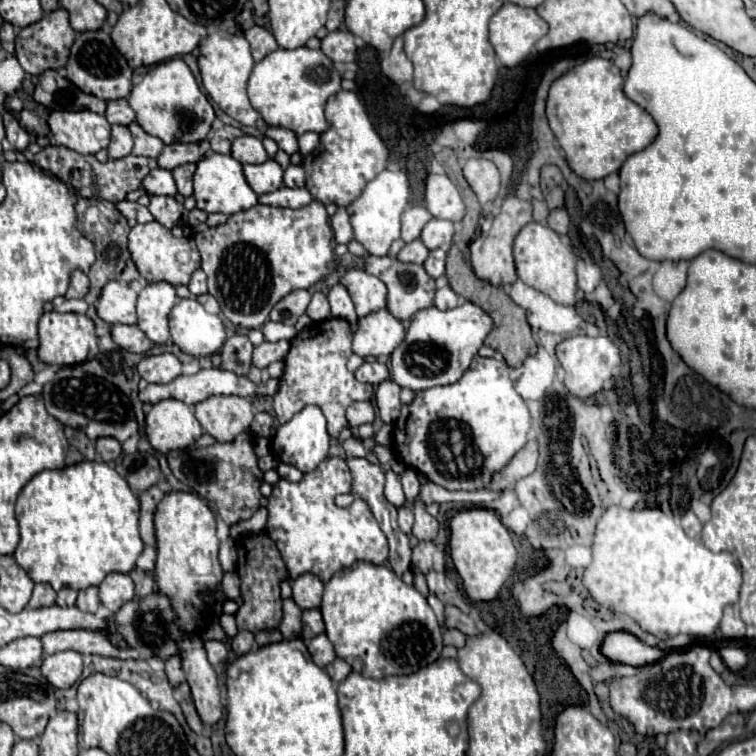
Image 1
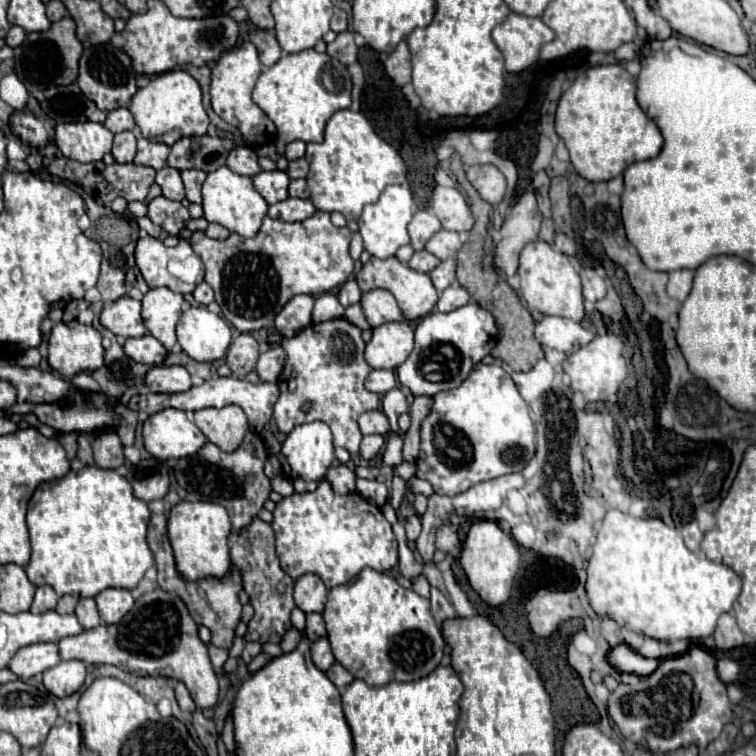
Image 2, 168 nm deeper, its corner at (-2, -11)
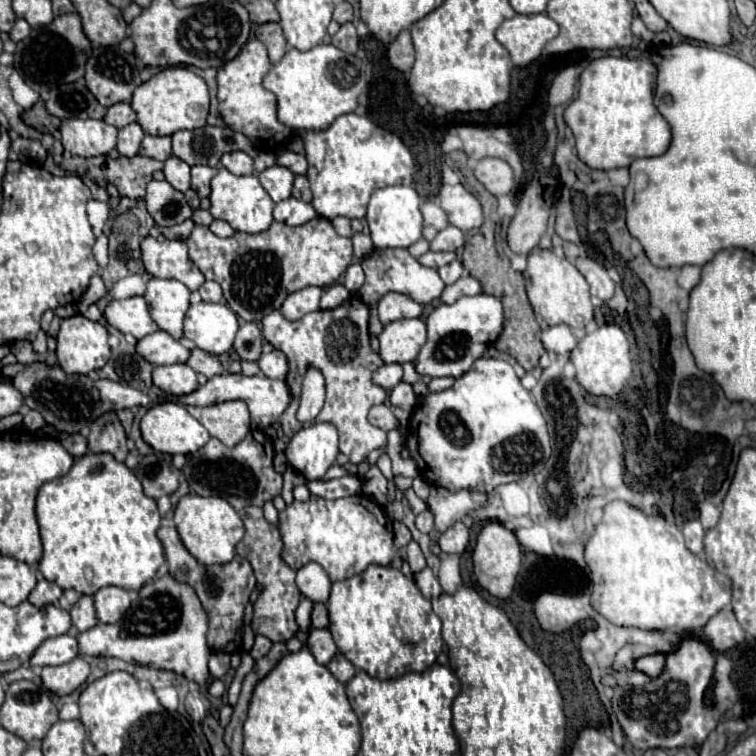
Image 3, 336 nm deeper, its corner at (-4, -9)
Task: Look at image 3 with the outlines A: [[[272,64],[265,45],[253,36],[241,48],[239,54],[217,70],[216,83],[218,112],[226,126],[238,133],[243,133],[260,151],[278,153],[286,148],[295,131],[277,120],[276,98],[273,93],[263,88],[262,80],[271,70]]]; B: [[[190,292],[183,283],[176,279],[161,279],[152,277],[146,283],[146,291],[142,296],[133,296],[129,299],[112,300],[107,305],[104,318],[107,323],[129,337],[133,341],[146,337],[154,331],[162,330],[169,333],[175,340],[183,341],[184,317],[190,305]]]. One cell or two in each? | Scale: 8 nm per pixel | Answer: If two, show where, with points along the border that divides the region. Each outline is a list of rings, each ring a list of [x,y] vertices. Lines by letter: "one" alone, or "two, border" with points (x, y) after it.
A: one
B: two, border (142, 295), (148, 306), (150, 317), (159, 329)

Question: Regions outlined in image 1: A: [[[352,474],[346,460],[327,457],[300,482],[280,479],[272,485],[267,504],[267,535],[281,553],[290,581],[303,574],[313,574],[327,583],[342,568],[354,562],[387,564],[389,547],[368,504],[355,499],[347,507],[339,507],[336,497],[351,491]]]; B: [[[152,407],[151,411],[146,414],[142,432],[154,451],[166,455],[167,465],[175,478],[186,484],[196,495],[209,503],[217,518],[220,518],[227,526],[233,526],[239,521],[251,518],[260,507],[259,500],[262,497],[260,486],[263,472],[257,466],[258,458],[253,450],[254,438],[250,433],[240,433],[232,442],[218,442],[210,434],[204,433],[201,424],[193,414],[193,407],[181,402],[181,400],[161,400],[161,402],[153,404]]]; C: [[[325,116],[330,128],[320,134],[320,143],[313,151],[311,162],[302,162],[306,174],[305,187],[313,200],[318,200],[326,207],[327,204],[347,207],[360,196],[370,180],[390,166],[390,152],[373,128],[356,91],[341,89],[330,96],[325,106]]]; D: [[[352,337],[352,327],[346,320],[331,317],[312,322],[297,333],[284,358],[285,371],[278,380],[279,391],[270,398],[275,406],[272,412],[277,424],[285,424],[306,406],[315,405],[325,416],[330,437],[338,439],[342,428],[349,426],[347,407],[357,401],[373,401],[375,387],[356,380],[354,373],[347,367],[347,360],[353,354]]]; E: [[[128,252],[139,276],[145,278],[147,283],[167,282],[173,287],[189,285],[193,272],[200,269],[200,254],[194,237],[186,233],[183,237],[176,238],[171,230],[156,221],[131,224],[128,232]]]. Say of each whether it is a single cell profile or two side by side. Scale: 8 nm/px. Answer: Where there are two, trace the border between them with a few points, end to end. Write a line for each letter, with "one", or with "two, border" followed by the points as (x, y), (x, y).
A: one
B: two, border (203, 432), (192, 444), (182, 449), (173, 449), (166, 455)
C: one
D: one
E: one

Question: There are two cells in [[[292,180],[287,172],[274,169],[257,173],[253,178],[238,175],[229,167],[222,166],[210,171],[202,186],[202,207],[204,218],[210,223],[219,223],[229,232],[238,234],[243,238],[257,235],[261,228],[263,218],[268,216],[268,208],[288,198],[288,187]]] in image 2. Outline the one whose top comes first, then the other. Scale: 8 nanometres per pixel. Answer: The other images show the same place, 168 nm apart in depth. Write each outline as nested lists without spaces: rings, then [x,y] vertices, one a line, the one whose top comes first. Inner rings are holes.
[[[222,166],[210,171],[202,186],[202,207],[204,218],[210,223],[219,223],[229,232],[238,234],[243,238],[257,235],[261,228],[263,218],[268,216],[269,204],[253,186],[251,177],[238,175],[229,167]]]
[[[274,169],[274,171],[263,171],[252,178],[255,190],[263,196],[269,205],[279,203],[288,198],[288,187],[292,181],[287,172]]]

